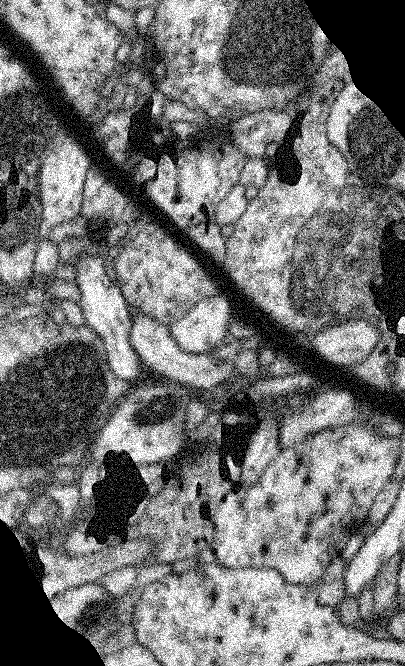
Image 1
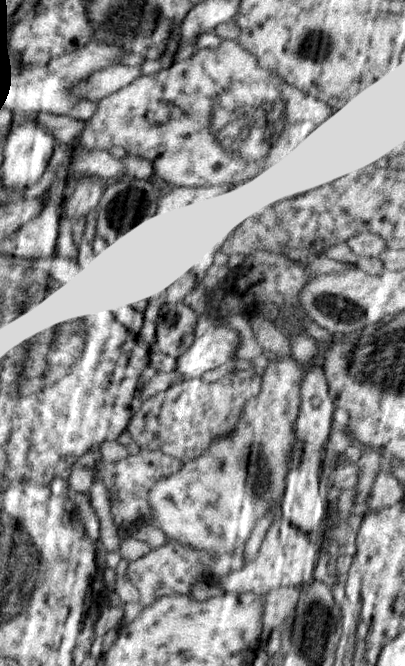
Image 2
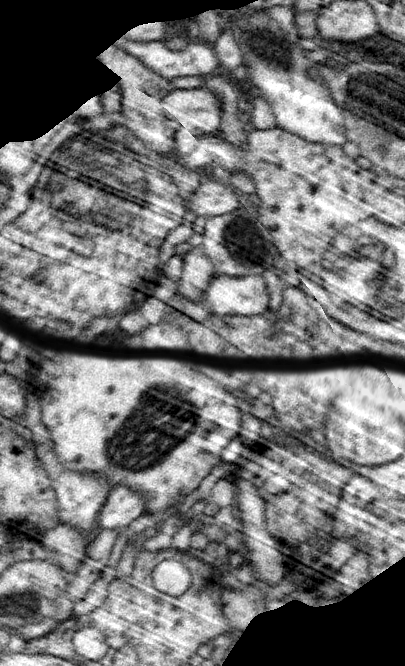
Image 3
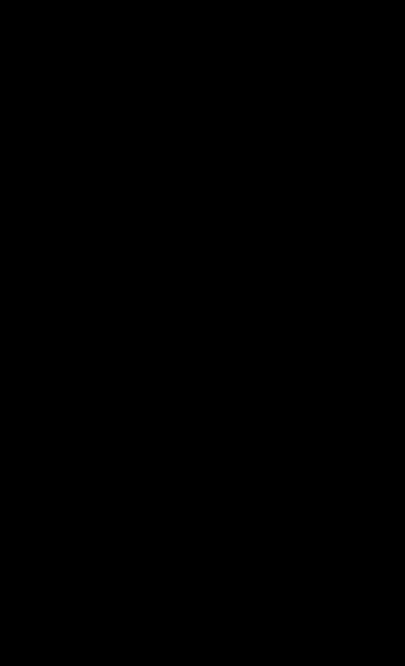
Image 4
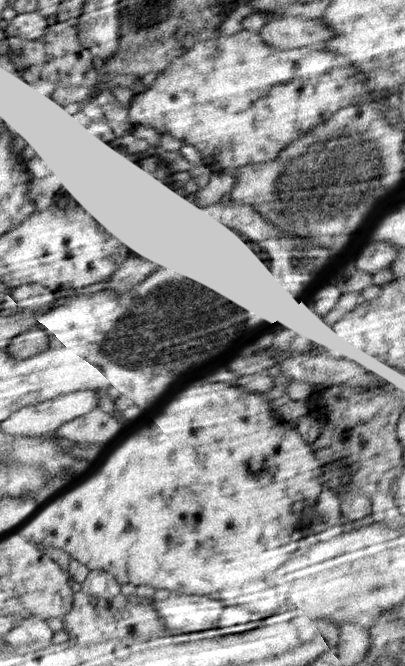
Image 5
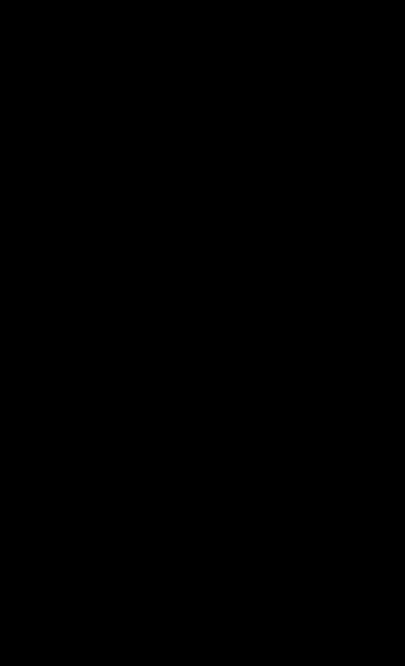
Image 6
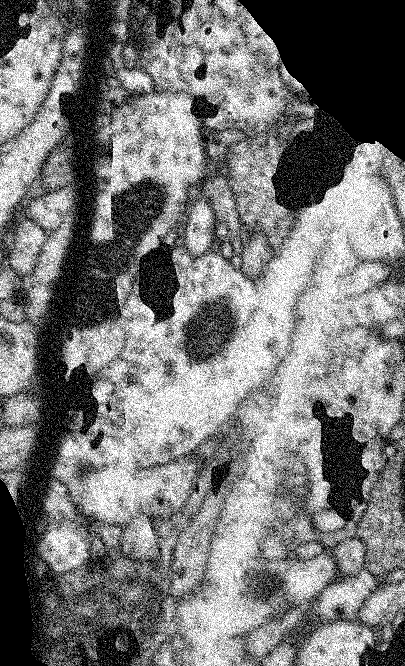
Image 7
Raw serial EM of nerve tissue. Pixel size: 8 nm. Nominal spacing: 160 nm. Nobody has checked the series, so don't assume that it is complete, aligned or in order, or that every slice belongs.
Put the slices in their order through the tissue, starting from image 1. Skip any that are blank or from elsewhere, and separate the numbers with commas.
1, 2, 3, 7, 5

